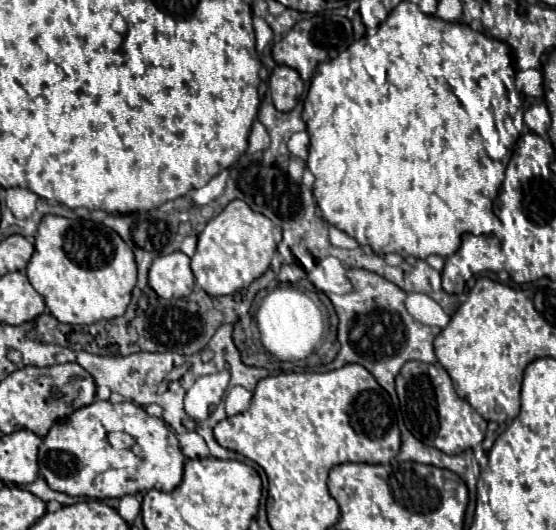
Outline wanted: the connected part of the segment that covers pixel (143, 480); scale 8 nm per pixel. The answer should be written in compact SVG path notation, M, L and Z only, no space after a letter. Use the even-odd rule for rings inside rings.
M94 400L90 406L82 406L64 420L54 422L54 426L40 444L38 466L40 474L44 476L44 480L52 490L64 492L68 496L106 500L106 498L122 498L126 494L136 494L152 488L162 492L172 492L182 480L184 454L180 452L174 432L162 418L146 414L142 406L136 406L132 402L112 404L108 400Z

